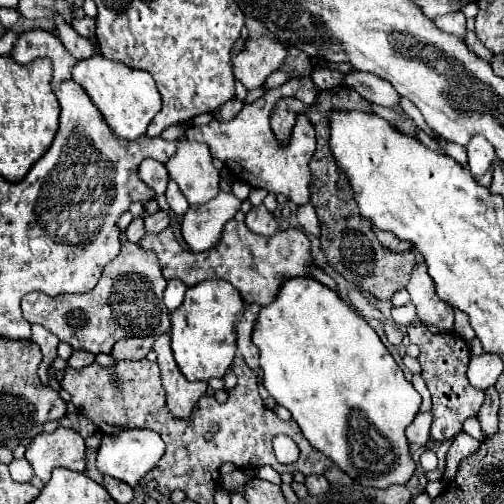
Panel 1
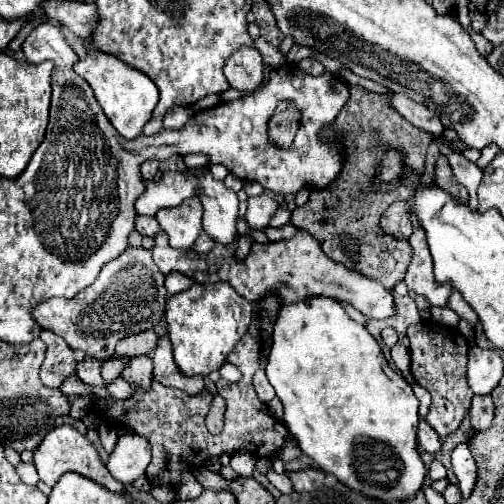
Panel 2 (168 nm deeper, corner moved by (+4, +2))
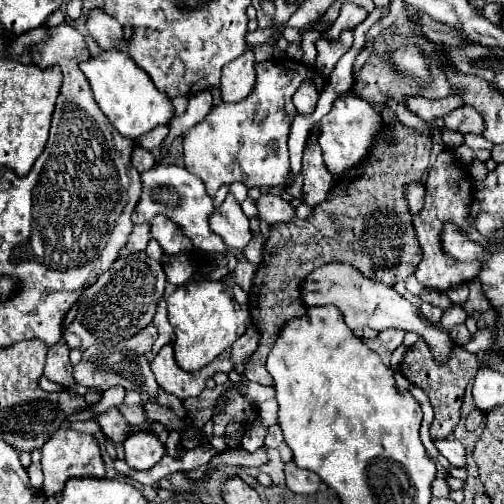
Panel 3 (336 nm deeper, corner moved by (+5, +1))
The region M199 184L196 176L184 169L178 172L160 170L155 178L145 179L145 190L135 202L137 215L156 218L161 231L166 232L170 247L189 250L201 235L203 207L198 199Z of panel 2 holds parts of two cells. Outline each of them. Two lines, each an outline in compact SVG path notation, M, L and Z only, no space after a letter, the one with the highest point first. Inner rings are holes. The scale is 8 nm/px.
M162 169L155 178L145 179L145 190L135 202L136 213L155 217L158 210L178 207L198 191L196 176L191 176L184 169L178 172Z
M195 195L178 207L158 210L155 218L161 231L166 232L170 247L189 250L201 235L203 207Z

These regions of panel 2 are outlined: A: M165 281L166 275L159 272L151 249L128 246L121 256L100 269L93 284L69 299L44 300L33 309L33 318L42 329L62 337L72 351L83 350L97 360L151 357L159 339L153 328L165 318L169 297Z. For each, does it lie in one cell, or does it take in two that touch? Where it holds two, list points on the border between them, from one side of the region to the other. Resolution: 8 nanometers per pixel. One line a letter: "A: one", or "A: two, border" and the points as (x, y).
A: two, border (152, 329), (145, 329), (120, 339), (115, 344), (112, 355), (114, 357)

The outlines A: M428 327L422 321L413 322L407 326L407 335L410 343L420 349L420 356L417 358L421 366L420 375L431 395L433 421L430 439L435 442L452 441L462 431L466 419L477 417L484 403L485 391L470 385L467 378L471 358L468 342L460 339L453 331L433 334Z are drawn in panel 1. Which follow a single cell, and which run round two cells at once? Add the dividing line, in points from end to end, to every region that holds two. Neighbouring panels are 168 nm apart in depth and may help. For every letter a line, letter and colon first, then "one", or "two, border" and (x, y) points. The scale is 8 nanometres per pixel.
A: one

